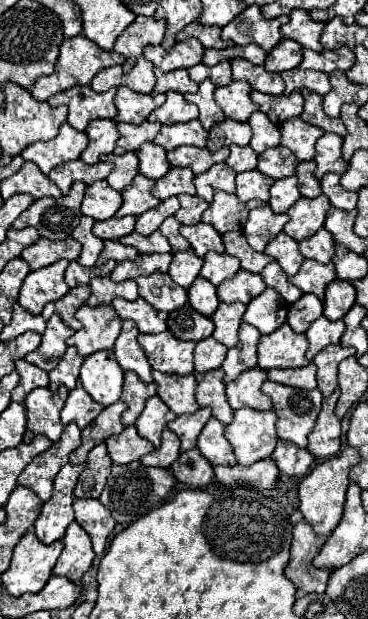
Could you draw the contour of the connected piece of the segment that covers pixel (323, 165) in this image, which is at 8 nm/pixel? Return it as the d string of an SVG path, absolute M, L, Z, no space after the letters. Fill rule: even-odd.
M326 134L316 142L316 158L314 160L316 160L318 168L316 168L314 176L318 180L328 172L334 172L340 176L346 172L348 164L342 160L340 148L342 148L342 138L336 134Z

